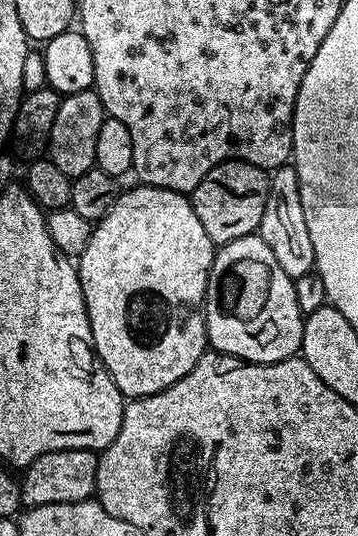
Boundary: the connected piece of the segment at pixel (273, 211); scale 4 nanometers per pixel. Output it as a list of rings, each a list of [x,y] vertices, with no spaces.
[[[293,165],[278,167],[270,174],[268,204],[264,204],[264,216],[258,225],[257,233],[272,248],[272,256],[288,272],[290,278],[296,279],[315,269],[312,236],[308,236],[308,224],[304,224],[304,208],[300,204],[300,184]]]

